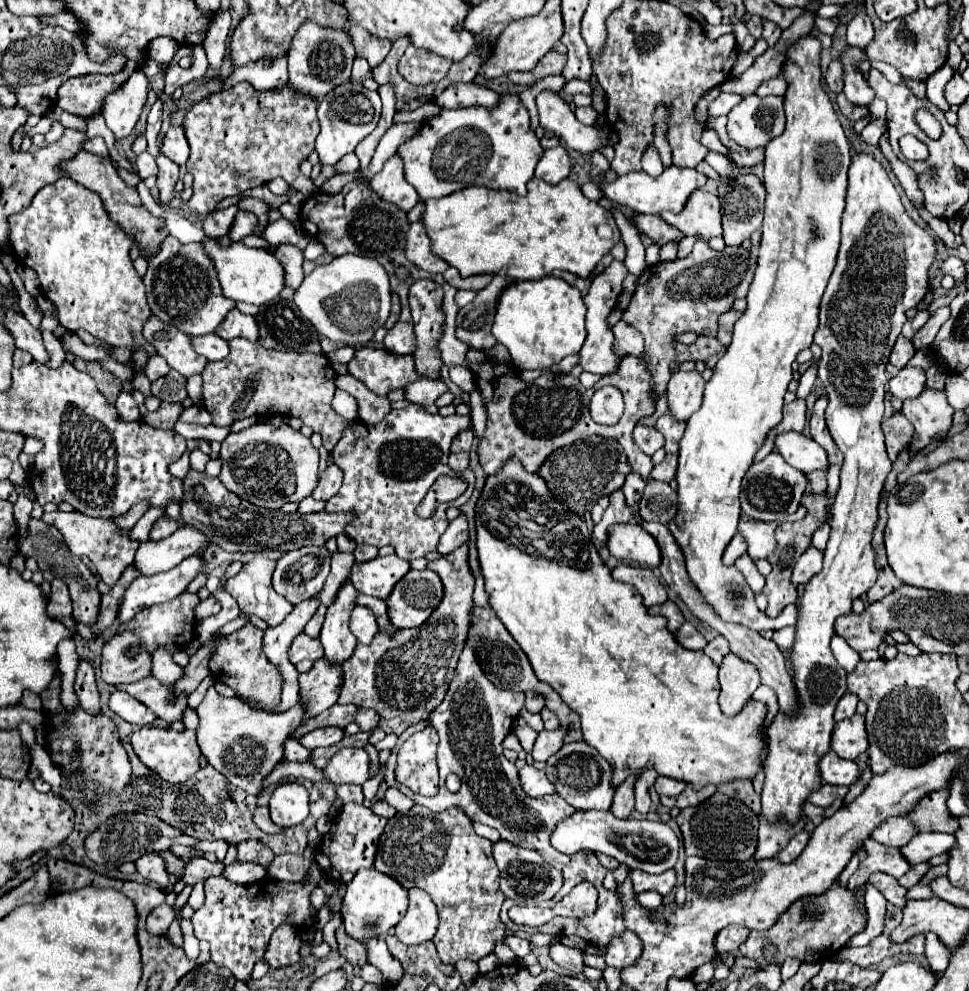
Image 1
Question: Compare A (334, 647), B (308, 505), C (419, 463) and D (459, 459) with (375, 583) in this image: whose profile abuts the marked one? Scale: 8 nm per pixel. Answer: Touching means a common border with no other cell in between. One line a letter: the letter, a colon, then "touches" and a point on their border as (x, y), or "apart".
A: touches (353, 585)
B: apart
C: touches (401, 557)
D: apart

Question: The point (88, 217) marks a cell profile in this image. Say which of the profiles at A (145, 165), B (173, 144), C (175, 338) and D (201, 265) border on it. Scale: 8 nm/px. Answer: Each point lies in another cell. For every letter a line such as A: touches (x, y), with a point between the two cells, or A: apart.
A: apart
B: apart
C: touches (146, 339)
D: touches (146, 297)

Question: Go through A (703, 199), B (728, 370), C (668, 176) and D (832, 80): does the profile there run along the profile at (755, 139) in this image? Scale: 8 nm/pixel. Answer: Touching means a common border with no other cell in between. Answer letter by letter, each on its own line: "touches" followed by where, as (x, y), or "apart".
A: apart
B: touches (785, 122)
C: apart
D: apart

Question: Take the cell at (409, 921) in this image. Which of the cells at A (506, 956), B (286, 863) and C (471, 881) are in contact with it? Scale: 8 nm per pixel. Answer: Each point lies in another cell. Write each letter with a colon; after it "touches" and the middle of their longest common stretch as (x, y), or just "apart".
A: apart
B: apart
C: touches (434, 905)

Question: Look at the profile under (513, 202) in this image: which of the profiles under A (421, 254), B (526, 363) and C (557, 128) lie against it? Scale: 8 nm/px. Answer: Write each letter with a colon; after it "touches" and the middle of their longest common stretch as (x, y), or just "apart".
A: touches (430, 246)
B: touches (533, 279)
C: apart

